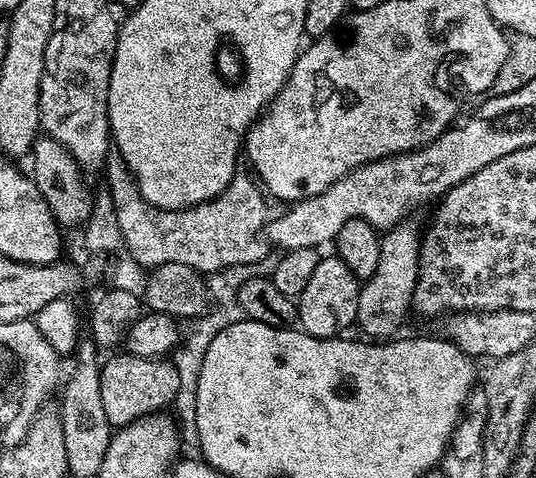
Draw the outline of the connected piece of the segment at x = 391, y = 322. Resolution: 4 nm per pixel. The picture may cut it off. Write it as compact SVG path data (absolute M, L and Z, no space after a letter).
M401 221L395 227L385 230L380 241L378 269L374 277L363 280L358 297L356 323L372 341L388 341L397 334L404 323L408 311L413 310L414 285L418 281L418 261L420 260L421 228L411 221Z

